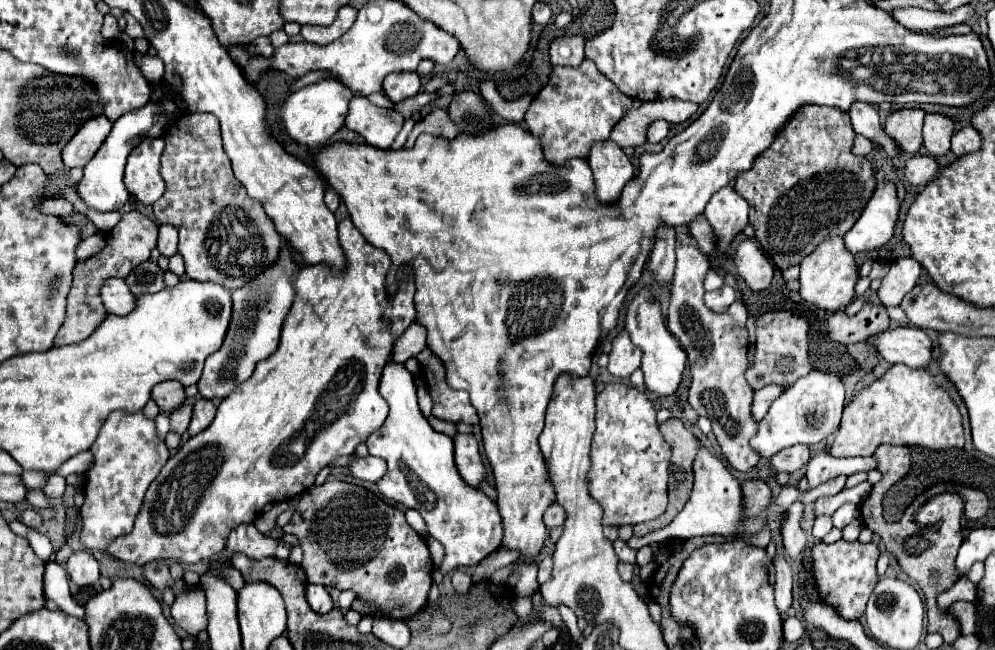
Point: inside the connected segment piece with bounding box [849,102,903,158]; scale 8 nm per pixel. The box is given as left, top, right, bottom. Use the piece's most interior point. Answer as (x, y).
(865, 120)

